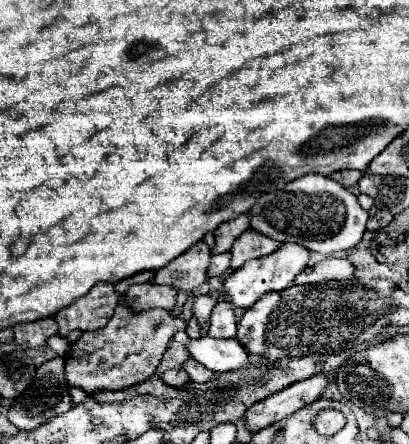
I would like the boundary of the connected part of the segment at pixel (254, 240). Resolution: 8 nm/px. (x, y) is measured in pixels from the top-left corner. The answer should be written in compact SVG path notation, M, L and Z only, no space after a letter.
M246 230L246 232L236 240L236 244L234 244L232 250L230 250L230 252L232 252L230 268L232 268L232 270L238 270L244 262L254 260L254 258L268 256L268 254L276 252L280 246L282 246L282 242L272 240L272 238L264 236L262 232L250 232L250 230Z

